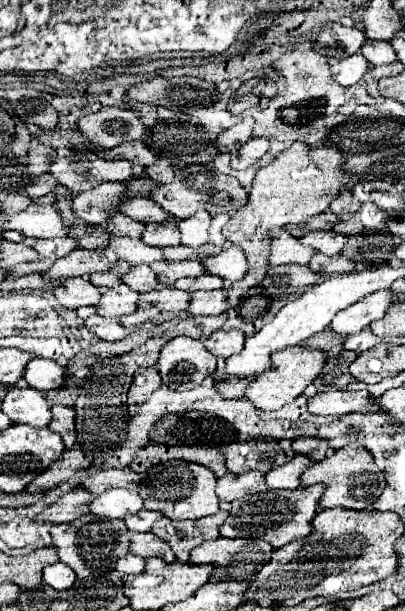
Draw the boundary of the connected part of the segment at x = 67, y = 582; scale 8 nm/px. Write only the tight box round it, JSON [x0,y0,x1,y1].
[44,563,76,591]

